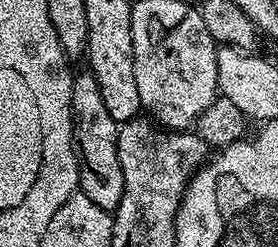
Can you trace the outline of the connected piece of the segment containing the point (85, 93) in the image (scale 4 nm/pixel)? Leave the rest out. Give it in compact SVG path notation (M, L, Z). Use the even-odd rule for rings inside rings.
M90 69L76 74L71 80L71 132L79 165L80 192L106 211L114 212L124 192L124 174L117 156L119 124L109 117L105 101L101 101L101 88Z

